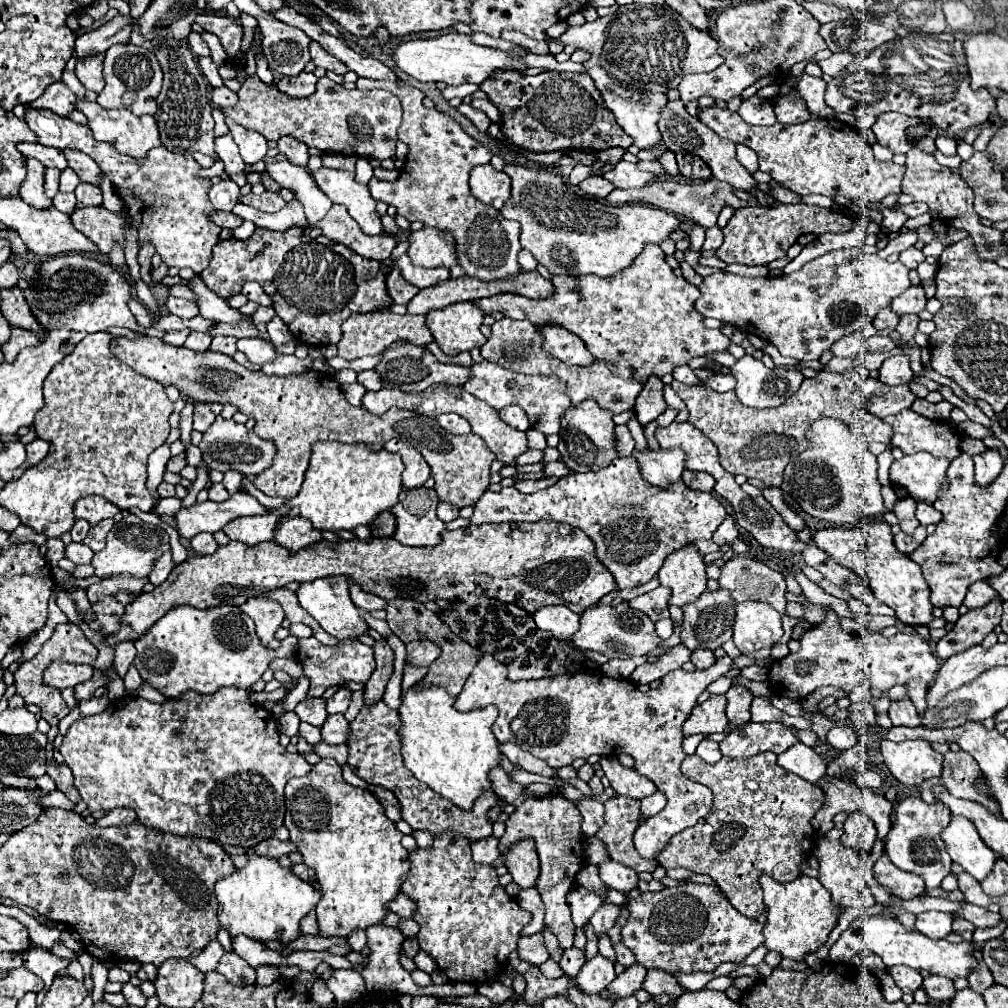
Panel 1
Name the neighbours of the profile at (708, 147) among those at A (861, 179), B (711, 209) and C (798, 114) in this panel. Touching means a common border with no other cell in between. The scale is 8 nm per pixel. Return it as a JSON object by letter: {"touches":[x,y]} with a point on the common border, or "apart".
{"A":{"touches":[715,131]},"B":{"touches":[724,181]},"C":"apart"}

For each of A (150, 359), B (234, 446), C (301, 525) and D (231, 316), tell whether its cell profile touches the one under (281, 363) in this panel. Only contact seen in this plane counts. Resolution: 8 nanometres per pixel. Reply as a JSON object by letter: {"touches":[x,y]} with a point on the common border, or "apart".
{"A":{"touches":[284,375]},"B":"apart","C":"apart","D":"apart"}

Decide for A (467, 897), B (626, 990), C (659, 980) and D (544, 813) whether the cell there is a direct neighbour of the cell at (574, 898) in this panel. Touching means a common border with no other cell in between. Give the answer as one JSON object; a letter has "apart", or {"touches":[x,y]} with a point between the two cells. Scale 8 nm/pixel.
{"A":"apart","B":"apart","C":"apart","D":{"touches":[569,905]}}

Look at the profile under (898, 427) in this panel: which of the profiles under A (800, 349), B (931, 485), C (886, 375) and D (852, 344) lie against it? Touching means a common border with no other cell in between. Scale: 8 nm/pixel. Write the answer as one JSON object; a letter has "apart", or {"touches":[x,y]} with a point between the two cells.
{"A":"apart","B":{"touches":[930,453]},"C":"apart","D":"apart"}

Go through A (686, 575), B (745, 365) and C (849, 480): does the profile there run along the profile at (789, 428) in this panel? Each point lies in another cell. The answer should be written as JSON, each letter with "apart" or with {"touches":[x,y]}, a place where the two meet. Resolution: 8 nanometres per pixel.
{"A":"apart","B":{"touches":[766,407]},"C":{"touches":[808,442]}}

